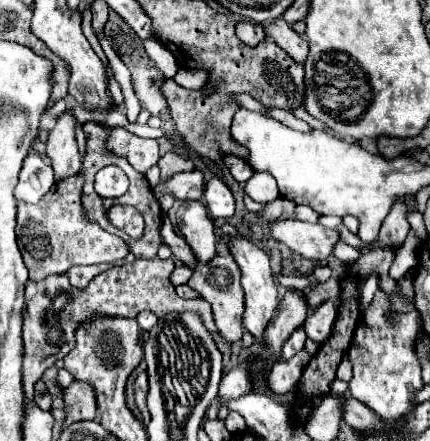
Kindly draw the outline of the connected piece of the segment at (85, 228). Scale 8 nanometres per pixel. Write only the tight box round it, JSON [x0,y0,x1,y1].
[17,176,129,280]

